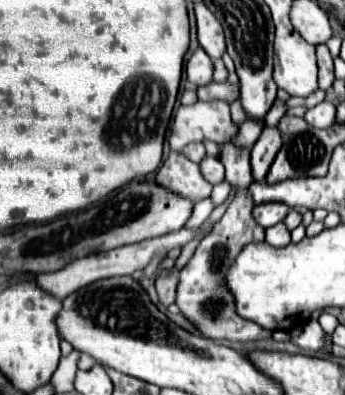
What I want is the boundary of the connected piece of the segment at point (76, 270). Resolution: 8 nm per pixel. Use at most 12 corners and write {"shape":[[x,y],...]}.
{"shape":[[180,228],[164,238],[78,258],[38,274],[36,284],[56,298],[104,278],[130,276],[156,256],[202,236]]}

